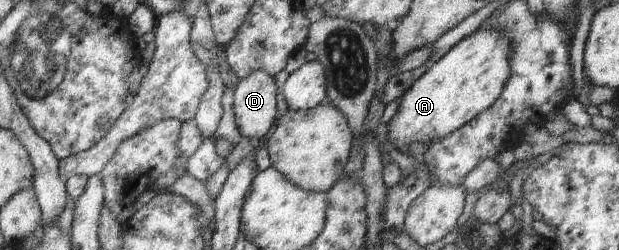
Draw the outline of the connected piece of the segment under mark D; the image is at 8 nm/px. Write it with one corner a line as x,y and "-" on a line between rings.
263,71
252,72
234,88
233,110
242,136
261,140
275,124
278,87
274,77

